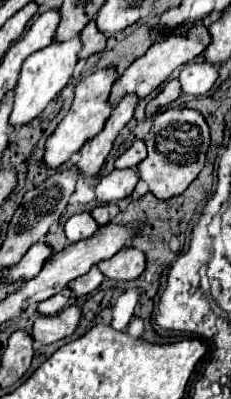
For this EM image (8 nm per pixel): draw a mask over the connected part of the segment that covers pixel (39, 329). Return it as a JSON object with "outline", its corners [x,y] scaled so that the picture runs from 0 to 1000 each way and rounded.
{"outline":[[[333,764],[273,774],[238,794],[169,794],[143,810],[134,845],[143,845],[143,855],[169,855],[186,865],[238,860],[273,845],[299,845],[325,830],[342,799],[351,799],[351,774]]]}

